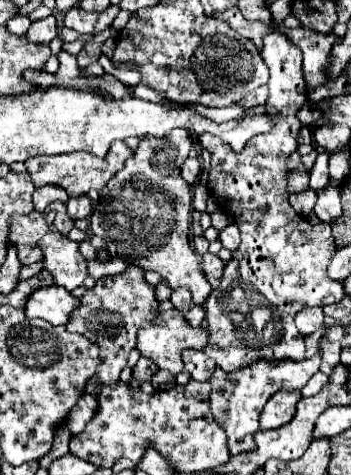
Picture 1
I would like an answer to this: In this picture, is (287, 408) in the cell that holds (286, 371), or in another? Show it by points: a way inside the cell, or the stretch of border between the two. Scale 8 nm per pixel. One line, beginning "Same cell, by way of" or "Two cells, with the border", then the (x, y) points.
Two cells, with the border (260, 430), (259, 418), (261, 412), (264, 410), (264, 407), (266, 406), (268, 399), (272, 397), (274, 393), (280, 391), (301, 390)

